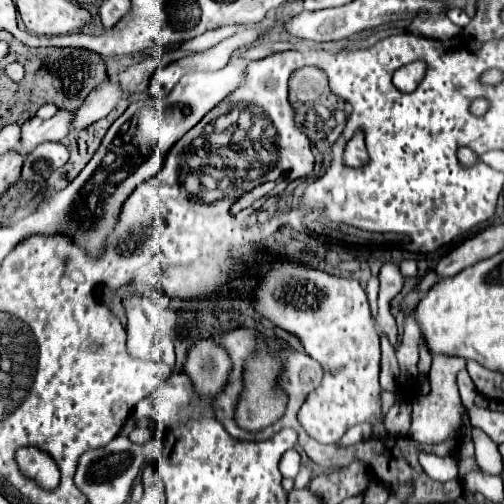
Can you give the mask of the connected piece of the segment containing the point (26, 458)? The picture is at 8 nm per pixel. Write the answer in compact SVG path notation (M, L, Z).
M24 447L15 454L15 460L23 475L35 480L42 488L54 490L60 482L60 471L53 459L48 459L44 451Z

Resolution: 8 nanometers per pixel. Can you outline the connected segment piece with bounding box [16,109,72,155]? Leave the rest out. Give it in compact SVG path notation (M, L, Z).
M62 109L48 121L38 117L26 121L20 133L20 147L16 149L20 155L28 155L34 147L44 141L62 141L68 135L68 125L72 121L72 113L64 113Z

